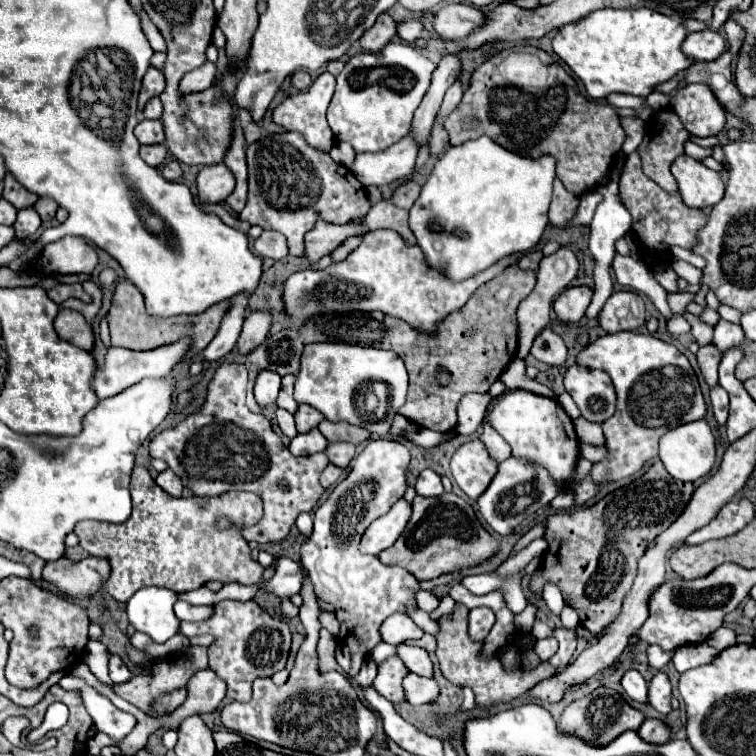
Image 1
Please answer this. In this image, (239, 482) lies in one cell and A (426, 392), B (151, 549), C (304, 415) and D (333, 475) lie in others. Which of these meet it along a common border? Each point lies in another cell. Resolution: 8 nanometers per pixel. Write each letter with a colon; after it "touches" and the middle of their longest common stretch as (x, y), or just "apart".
A: touches (246, 371)
B: touches (240, 490)
C: apart
D: touches (320, 476)

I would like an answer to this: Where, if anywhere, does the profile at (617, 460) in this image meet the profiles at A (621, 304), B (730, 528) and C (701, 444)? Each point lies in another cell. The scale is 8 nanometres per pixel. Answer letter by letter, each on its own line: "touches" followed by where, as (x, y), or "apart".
A: touches (622, 331)
B: apart
C: touches (673, 429)

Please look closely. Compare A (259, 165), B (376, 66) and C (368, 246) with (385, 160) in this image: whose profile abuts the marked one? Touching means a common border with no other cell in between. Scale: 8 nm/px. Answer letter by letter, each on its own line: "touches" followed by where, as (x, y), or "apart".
A: touches (356, 178)
B: touches (383, 149)
C: apart

